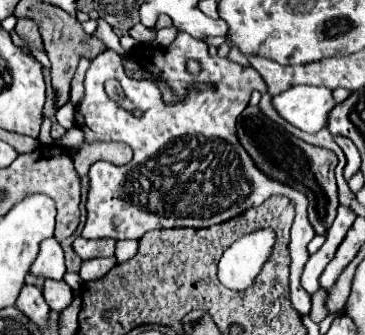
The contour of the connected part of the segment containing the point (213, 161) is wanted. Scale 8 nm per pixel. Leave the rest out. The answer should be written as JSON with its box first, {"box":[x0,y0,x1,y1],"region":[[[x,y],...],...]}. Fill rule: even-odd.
{"box":[75,32,315,315],"region":[[[177,32],[175,40],[167,48],[152,47],[149,50],[149,58],[143,68],[153,75],[148,80],[136,80],[129,78],[125,72],[125,58],[119,56],[115,50],[105,50],[97,58],[91,60],[91,68],[85,78],[85,96],[83,100],[75,106],[75,120],[77,126],[85,134],[85,142],[125,142],[133,150],[133,160],[125,166],[115,166],[111,162],[95,162],[89,170],[89,194],[87,194],[87,222],[81,232],[83,238],[115,238],[115,240],[125,240],[125,238],[141,238],[145,232],[155,230],[155,228],[181,228],[181,226],[191,226],[191,228],[205,228],[213,224],[227,222],[245,210],[263,204],[269,196],[287,196],[295,204],[295,228],[291,230],[291,276],[289,276],[290,300],[293,307],[301,314],[308,315],[311,310],[311,297],[301,286],[301,272],[305,266],[305,260],[309,260],[307,244],[313,240],[315,232],[313,226],[309,224],[307,218],[307,196],[303,192],[297,192],[281,182],[275,182],[263,172],[257,170],[249,154],[243,150],[243,146],[237,140],[237,130],[235,122],[237,116],[245,110],[249,104],[251,92],[259,90],[261,94],[267,92],[265,82],[261,80],[261,74],[251,68],[251,66],[239,66],[237,62],[221,56],[209,56],[207,54],[207,44],[203,40],[195,40],[187,32]],[[195,58],[201,62],[201,74],[193,76],[185,68],[185,60]],[[157,60],[157,66],[150,66],[151,61]],[[117,78],[121,88],[125,90],[125,96],[131,98],[131,102],[143,110],[141,118],[135,118],[129,110],[119,108],[113,100],[107,98],[105,94],[105,80]],[[201,82],[213,82],[217,90],[197,90],[195,84]],[[159,84],[167,84],[175,96],[179,96],[177,102],[165,104],[161,98],[161,88]]]}

